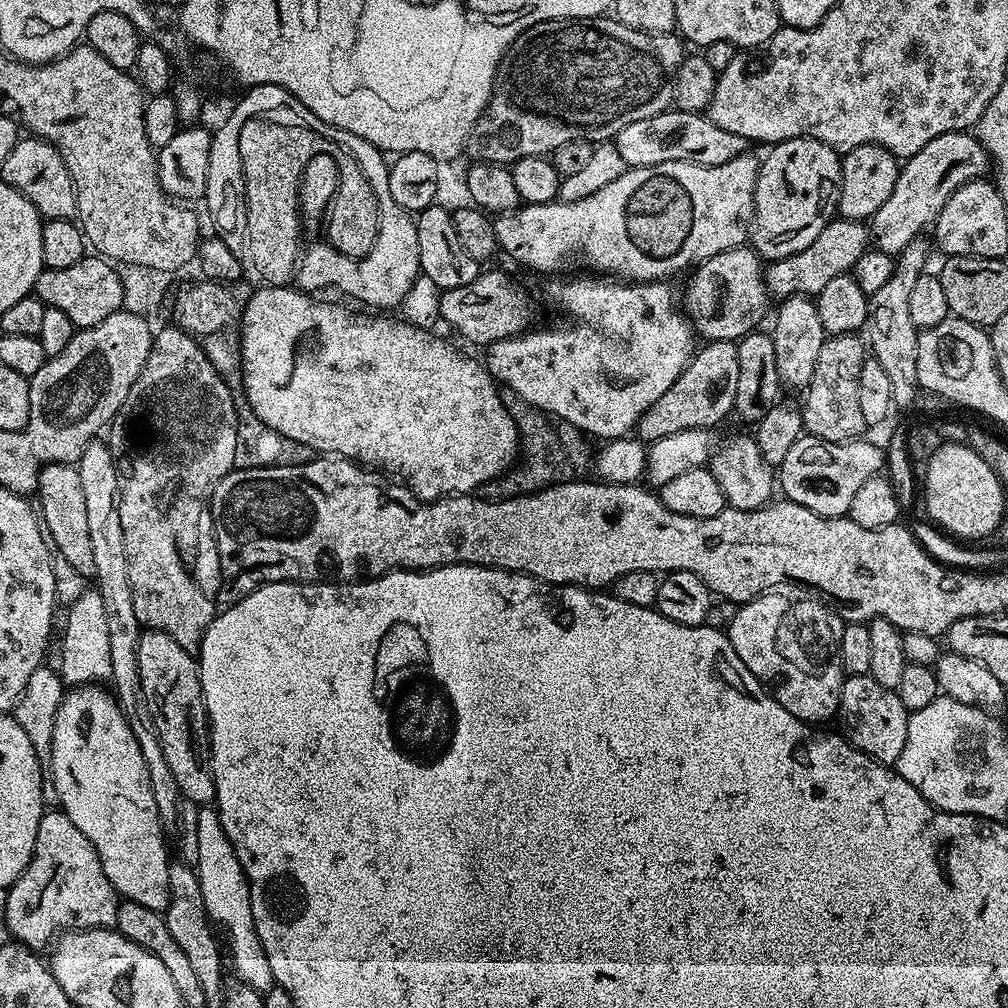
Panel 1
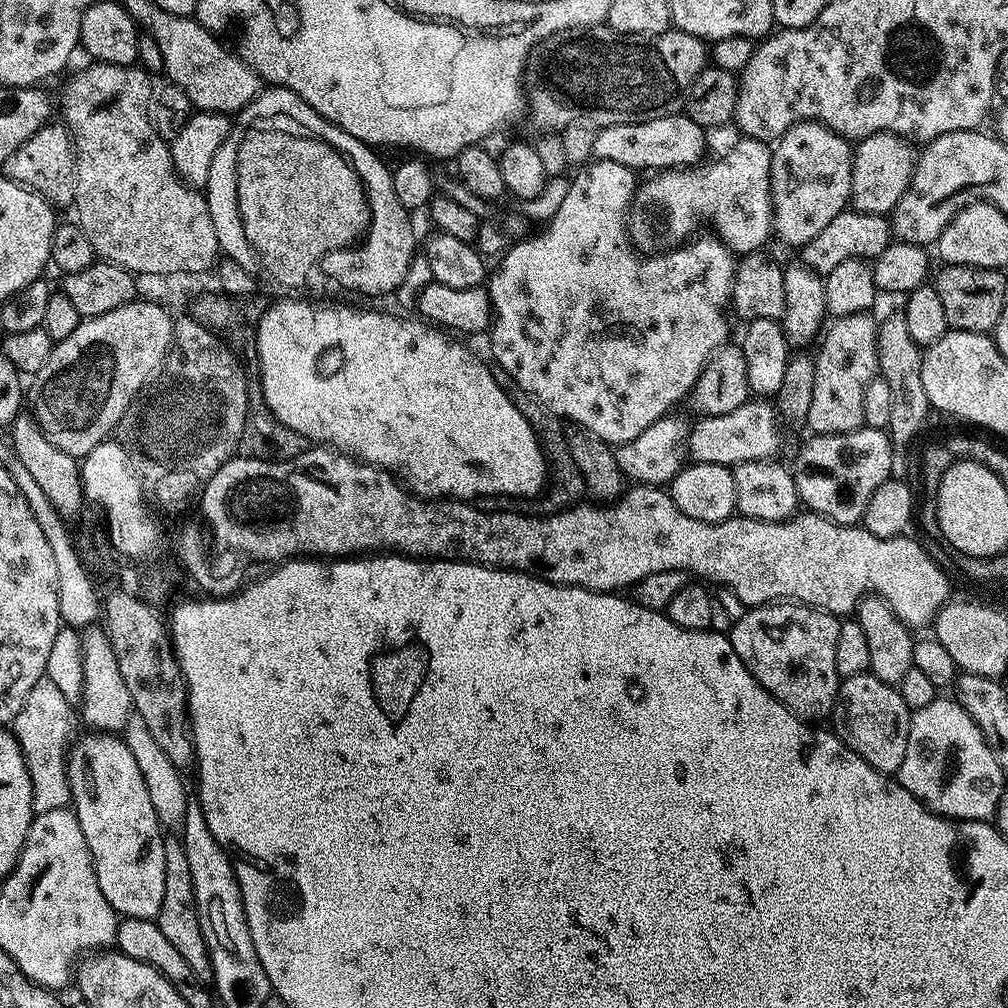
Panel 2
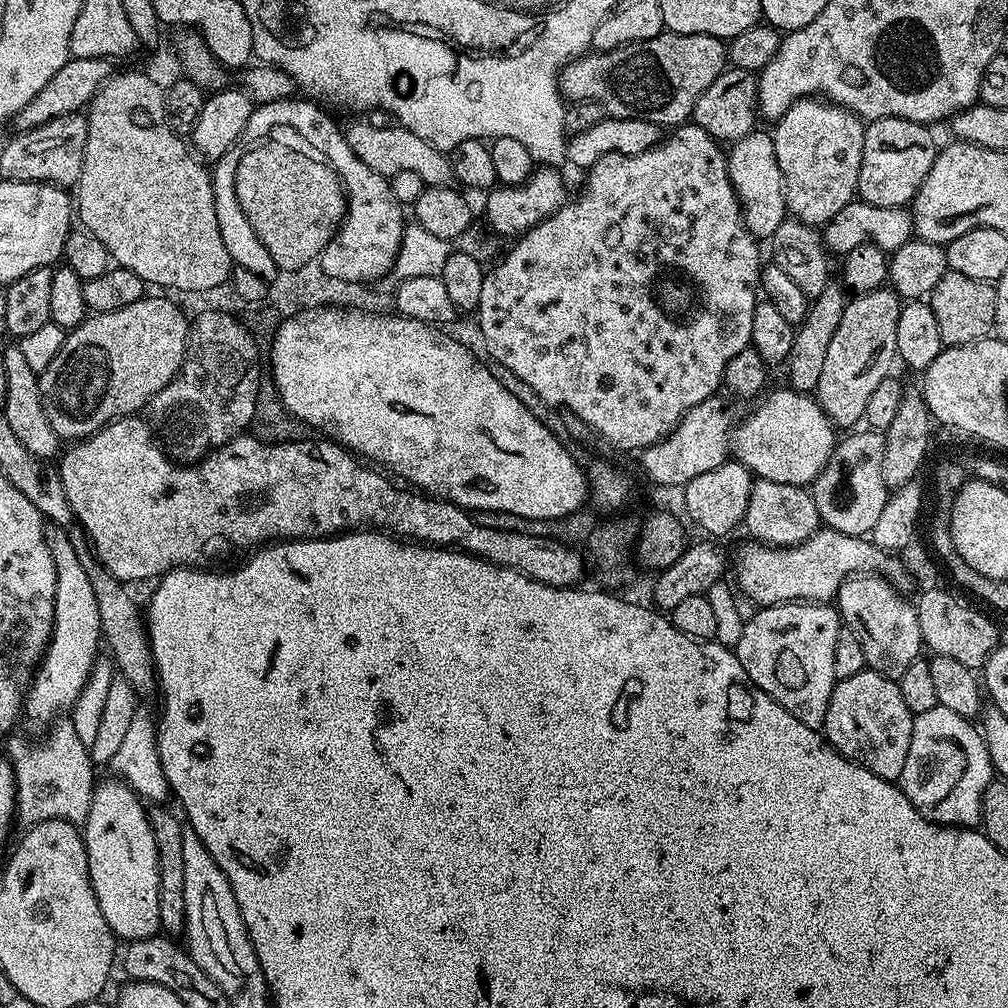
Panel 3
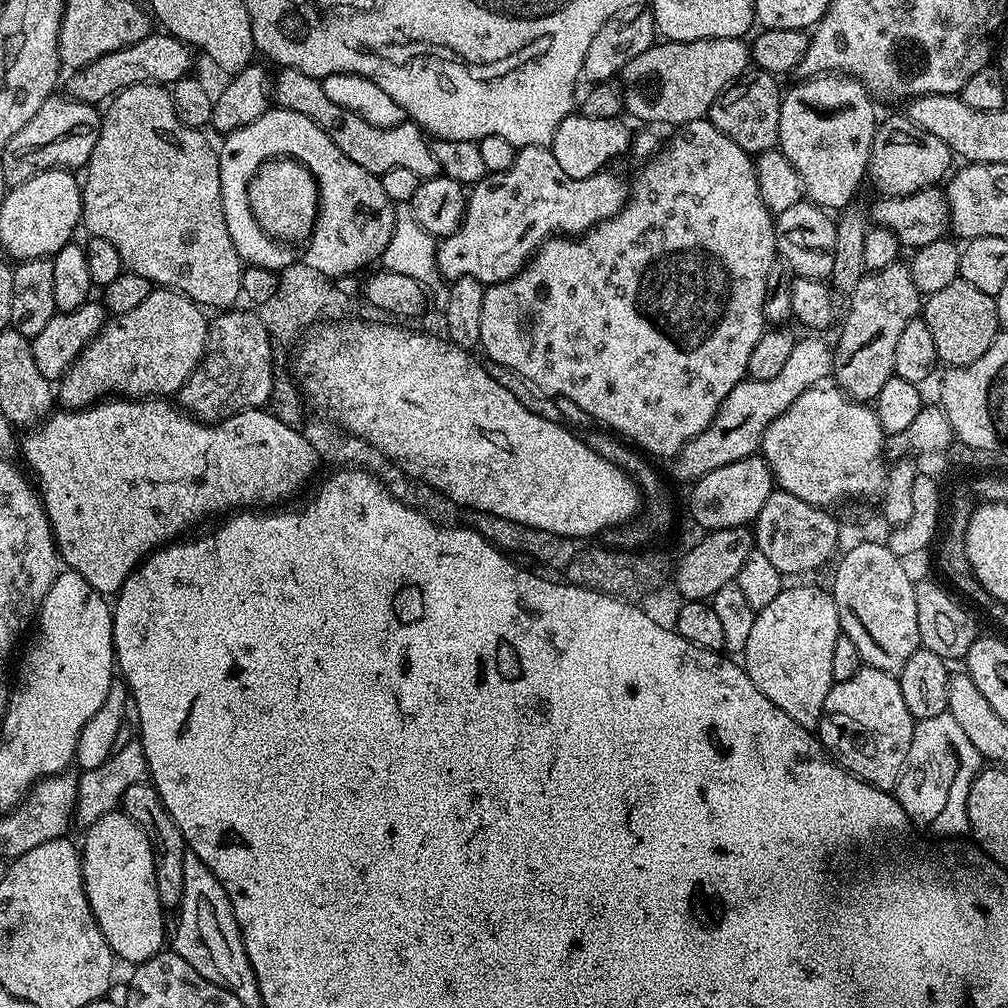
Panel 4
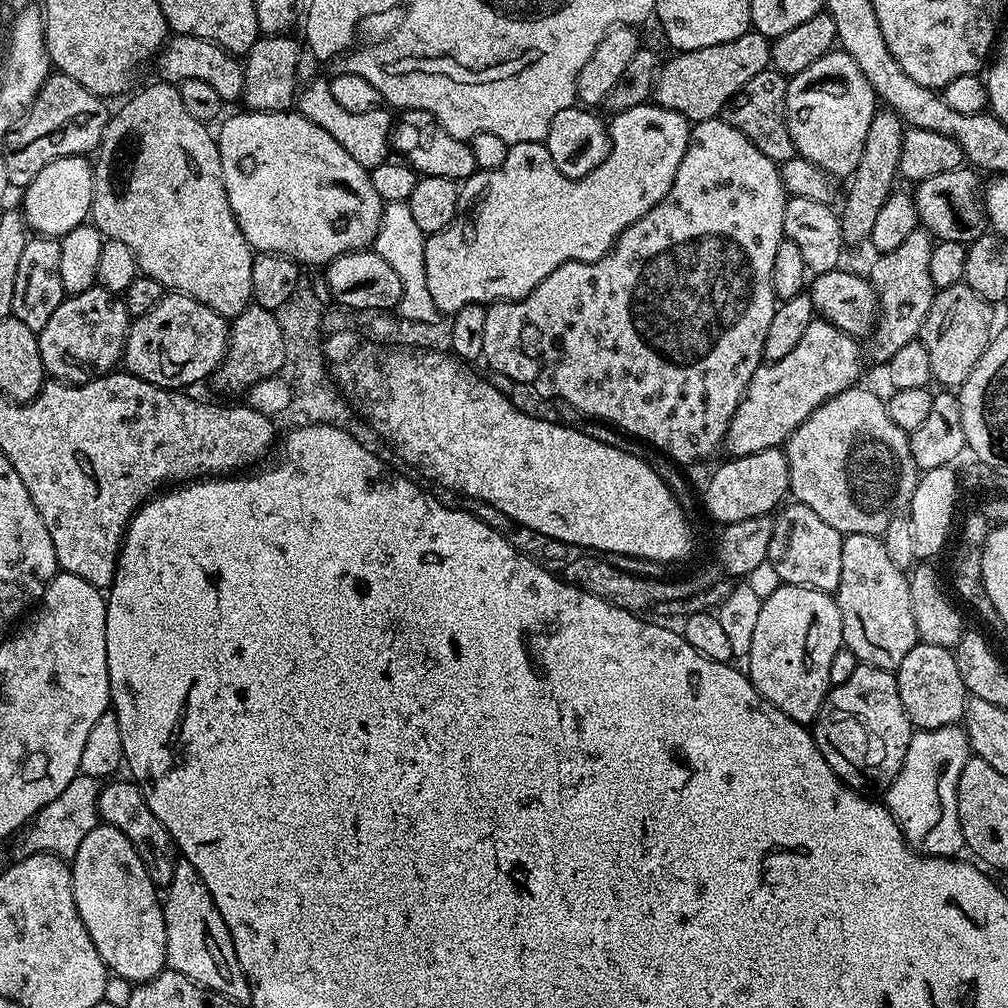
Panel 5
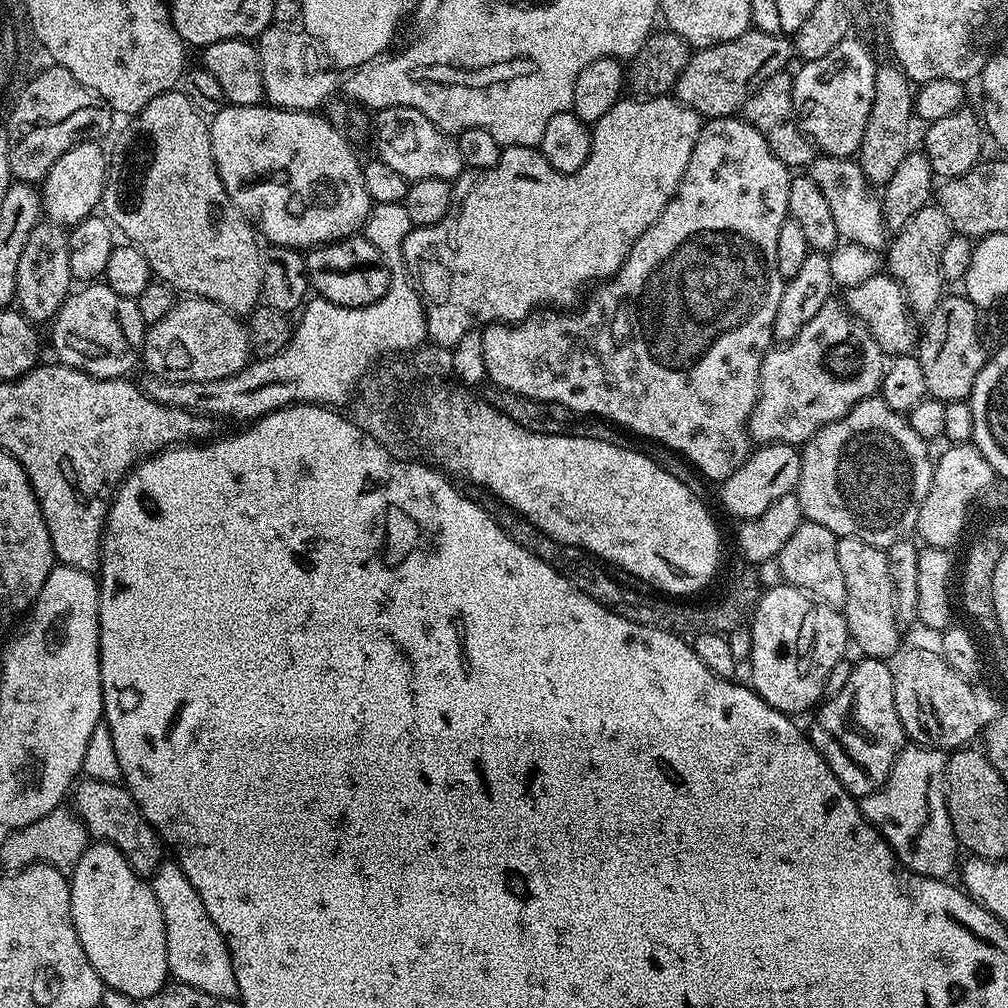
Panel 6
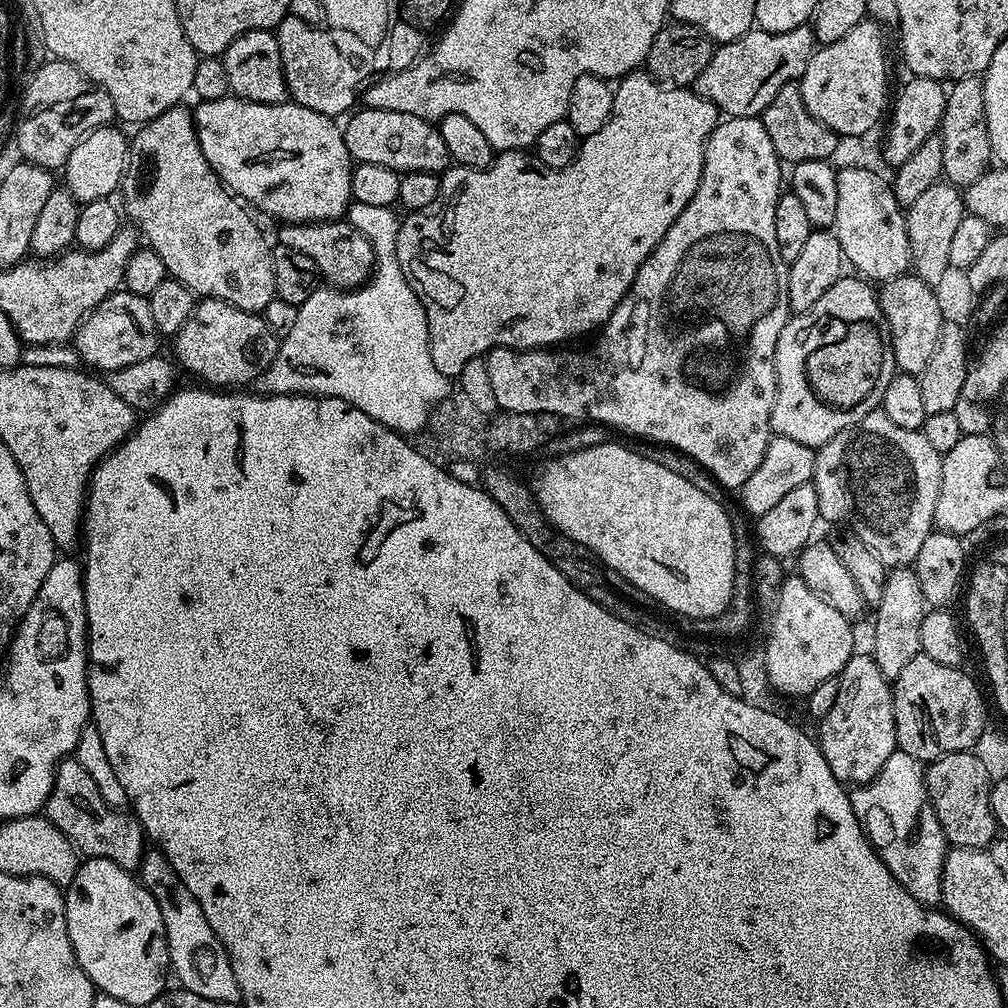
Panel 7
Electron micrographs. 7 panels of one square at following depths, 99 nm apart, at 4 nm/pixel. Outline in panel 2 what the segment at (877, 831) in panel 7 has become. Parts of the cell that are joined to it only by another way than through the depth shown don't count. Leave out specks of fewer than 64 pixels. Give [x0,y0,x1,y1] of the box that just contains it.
[898,698,1006,822]

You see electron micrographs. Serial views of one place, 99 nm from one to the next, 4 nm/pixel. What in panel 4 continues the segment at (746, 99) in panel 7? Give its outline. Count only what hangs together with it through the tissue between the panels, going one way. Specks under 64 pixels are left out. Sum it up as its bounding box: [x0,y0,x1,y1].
[620,38,750,126]

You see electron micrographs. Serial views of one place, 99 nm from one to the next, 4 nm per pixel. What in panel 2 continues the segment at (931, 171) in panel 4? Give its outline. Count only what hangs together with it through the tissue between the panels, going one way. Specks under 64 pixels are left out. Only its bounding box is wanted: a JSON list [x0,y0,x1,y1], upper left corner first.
[850,132,917,217]

